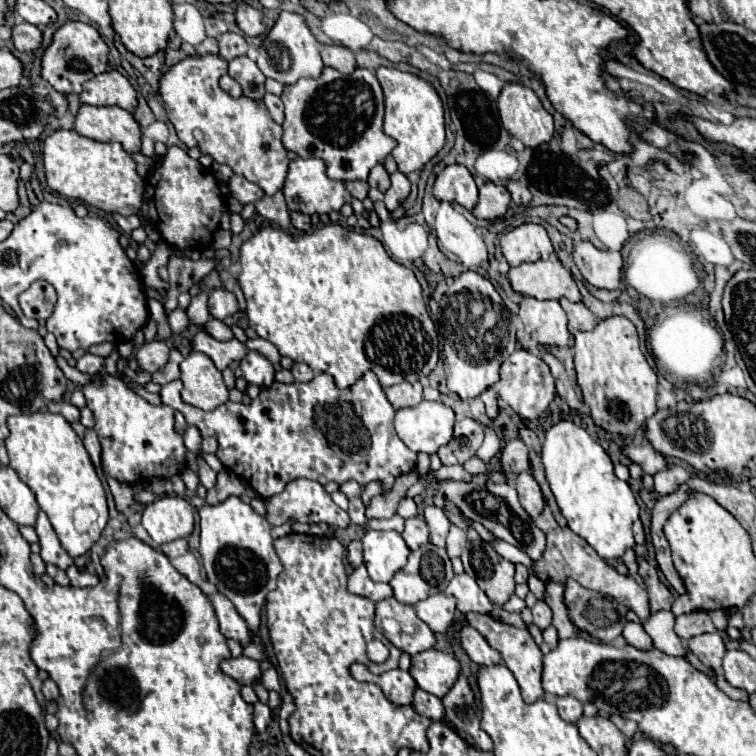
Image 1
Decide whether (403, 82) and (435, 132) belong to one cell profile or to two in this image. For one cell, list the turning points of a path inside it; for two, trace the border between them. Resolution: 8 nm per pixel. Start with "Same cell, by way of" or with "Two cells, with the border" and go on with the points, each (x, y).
Same cell, by way of (422, 110)

